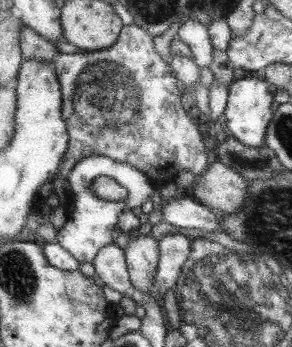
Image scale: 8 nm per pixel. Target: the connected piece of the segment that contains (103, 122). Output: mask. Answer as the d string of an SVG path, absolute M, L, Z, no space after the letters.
M132 23L125 26L121 30L121 36L119 36L117 42L114 43L113 47L103 48L103 50L87 51L85 53L61 53L59 52L53 60L55 68L59 68L59 76L63 76L63 92L62 92L62 114L67 116L67 123L71 124L71 148L67 148L62 165L59 167L61 175L63 177L69 176L74 168L91 156L103 156L111 158L116 162L123 162L130 166L135 166L139 169L144 176L150 178L156 185L160 185L165 181L173 181L175 176L178 176L179 171L189 171L196 177L202 175L207 170L207 152L205 152L205 146L203 146L203 140L201 140L201 134L197 130L197 126L193 124L193 120L187 116L187 112L183 110L181 106L181 96L179 96L179 88L177 88L177 80L173 76L173 68L169 68L155 52L153 48L153 38L151 34L143 29L140 25Z

